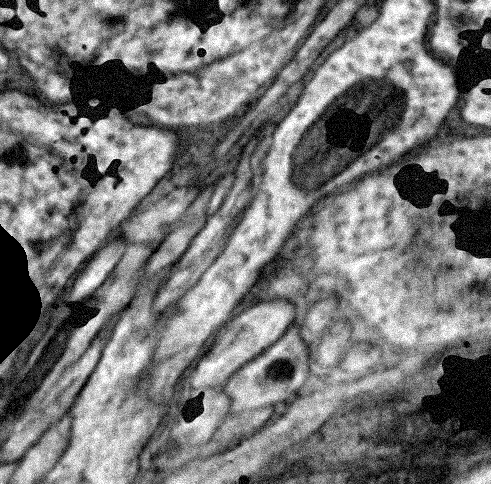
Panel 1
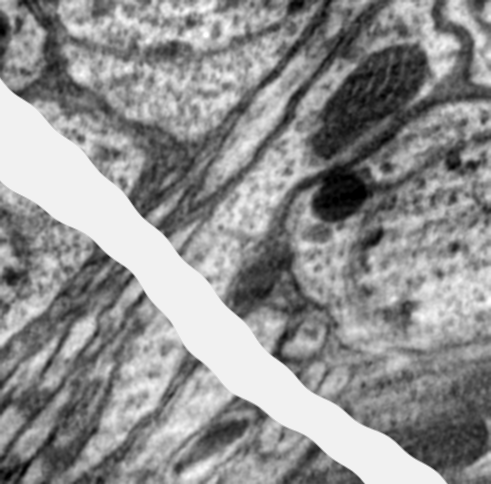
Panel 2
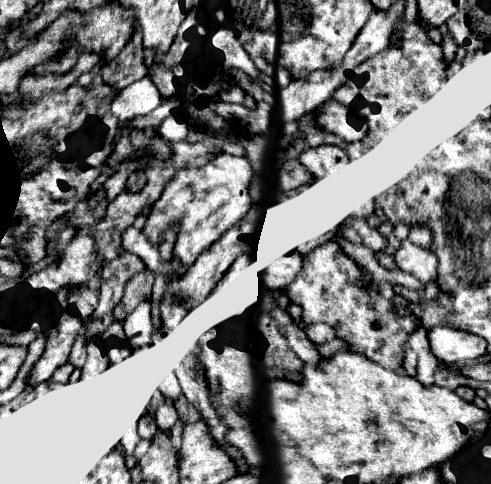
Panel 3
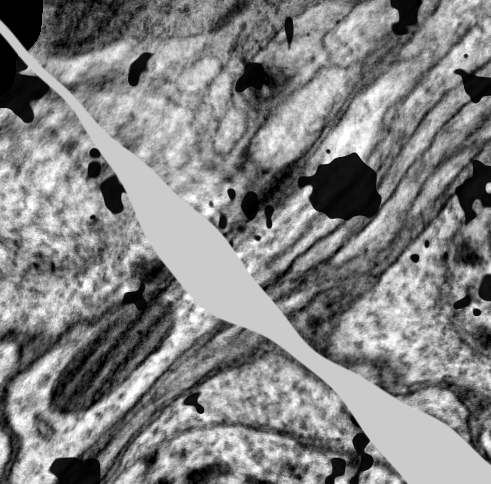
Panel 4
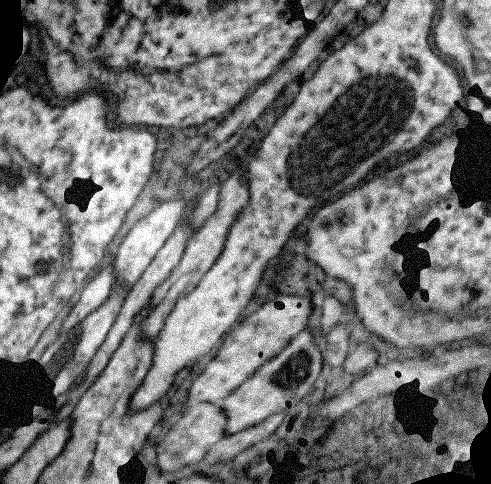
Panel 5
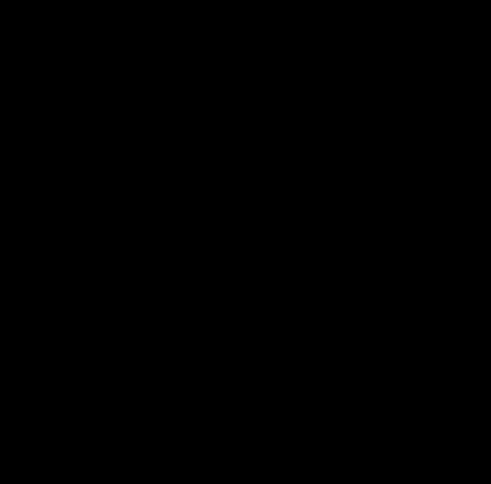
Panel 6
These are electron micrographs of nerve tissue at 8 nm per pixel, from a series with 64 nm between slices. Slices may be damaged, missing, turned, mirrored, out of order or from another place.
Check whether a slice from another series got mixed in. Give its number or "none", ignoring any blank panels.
3

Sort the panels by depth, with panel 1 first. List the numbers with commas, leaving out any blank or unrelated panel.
1, 5, 4, 2

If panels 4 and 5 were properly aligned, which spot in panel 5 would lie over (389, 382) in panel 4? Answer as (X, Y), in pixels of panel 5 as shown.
(101, 110)

